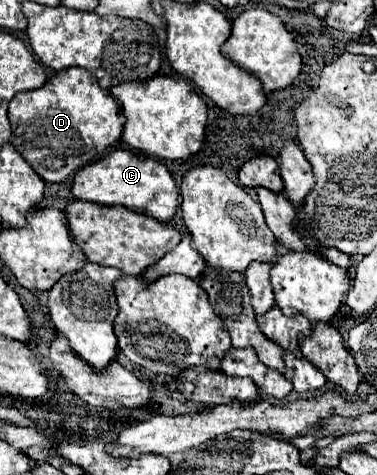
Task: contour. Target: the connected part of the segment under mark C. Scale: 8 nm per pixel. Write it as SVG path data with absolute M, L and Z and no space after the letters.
M115 149L103 159L77 171L71 185L71 193L73 193L73 199L79 199L79 201L89 201L89 203L105 205L105 207L123 205L131 211L143 213L157 221L171 221L179 205L177 185L169 169L163 163L155 161L153 157L139 151L129 151L129 149Z

